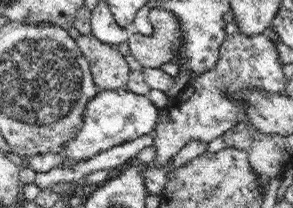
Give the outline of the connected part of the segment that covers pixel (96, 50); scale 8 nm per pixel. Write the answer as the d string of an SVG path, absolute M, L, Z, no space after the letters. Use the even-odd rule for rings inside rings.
M80 34L76 42L89 62L92 79L100 91L126 89L131 71L119 50L99 42L93 34Z

